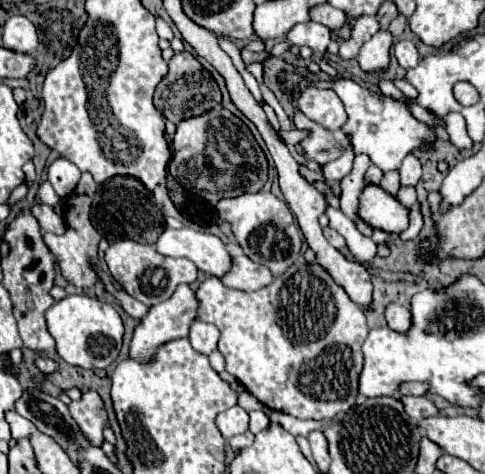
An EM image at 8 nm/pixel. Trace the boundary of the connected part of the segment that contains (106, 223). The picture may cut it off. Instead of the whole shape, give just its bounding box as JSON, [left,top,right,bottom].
[92,176,166,244]

